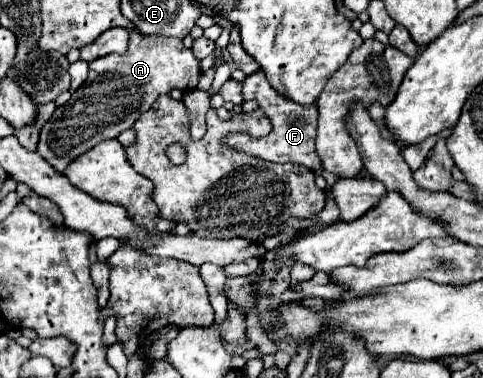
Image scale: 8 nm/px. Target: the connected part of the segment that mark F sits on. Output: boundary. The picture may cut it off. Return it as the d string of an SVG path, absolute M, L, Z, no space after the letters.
M259 69L257 73L245 77L245 81L241 83L243 87L243 99L255 99L259 103L259 109L263 109L263 113L267 115L267 119L271 119L271 133L264 137L253 139L246 133L233 132L229 133L224 139L224 145L231 147L237 151L245 151L249 155L255 155L259 159L265 161L273 161L273 163L297 163L297 165L305 165L309 169L319 169L319 157L315 153L315 127L317 127L317 107L309 107L305 109L303 105L285 99L283 95L279 95L269 81L265 79L265 73Z

